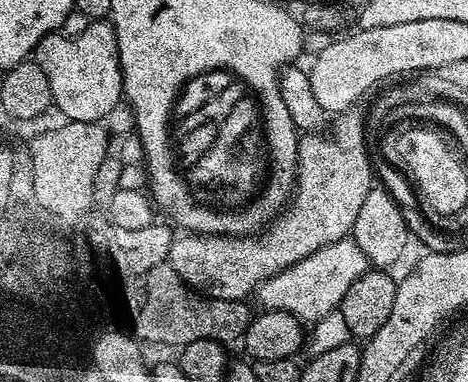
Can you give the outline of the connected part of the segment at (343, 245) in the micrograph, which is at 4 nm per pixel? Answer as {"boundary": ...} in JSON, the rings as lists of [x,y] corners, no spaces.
{"boundary":[[[354,239],[337,240],[268,278],[259,286],[256,300],[262,303],[263,309],[287,312],[303,322],[317,322],[339,307],[345,292],[367,269],[367,258]]]}

